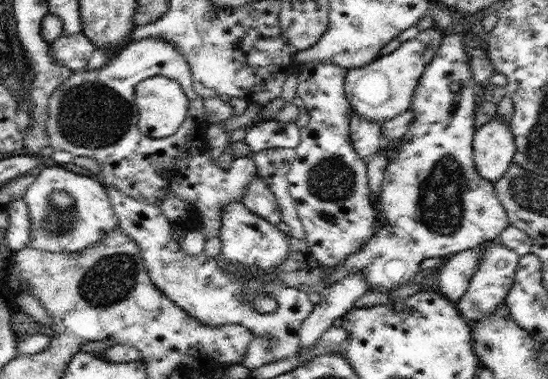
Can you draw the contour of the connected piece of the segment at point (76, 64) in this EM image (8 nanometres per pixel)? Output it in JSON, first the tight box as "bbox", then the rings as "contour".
{"bbox":[50,33,96,71],"contour":[[[83,33],[61,35],[50,42],[51,55],[55,56],[57,64],[69,67],[74,71],[85,70],[87,62],[96,50],[95,45]]]}

